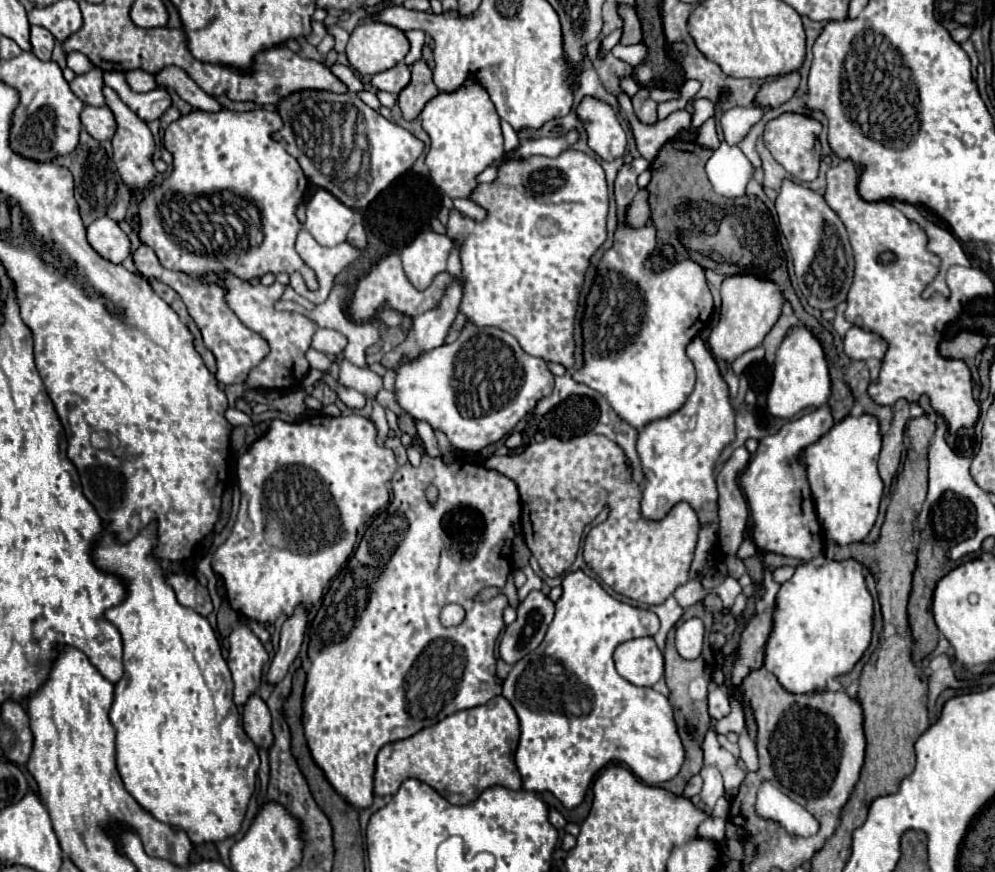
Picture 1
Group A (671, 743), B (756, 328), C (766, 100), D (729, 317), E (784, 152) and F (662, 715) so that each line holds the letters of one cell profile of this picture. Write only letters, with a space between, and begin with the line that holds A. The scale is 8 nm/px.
A F
B D
C
E

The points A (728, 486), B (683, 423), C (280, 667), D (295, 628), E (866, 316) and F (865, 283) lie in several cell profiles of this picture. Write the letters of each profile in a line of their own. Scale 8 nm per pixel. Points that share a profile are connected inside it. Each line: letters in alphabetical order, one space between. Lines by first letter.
A
B
C D
E F

